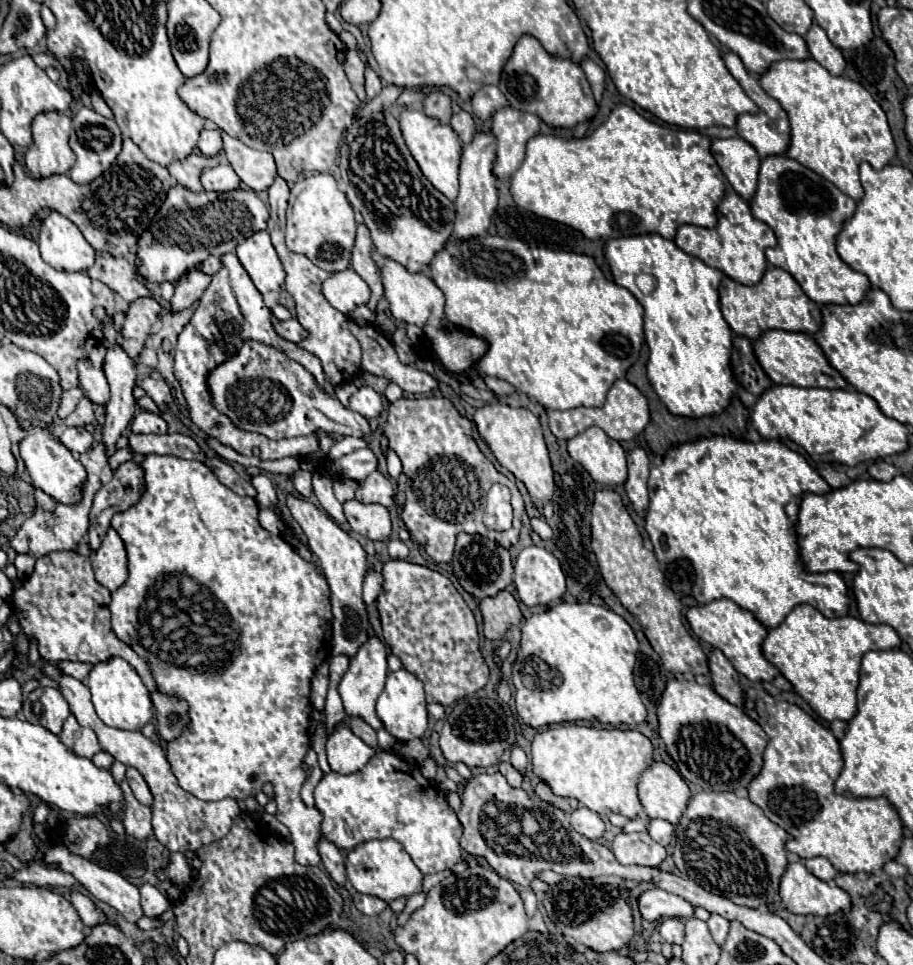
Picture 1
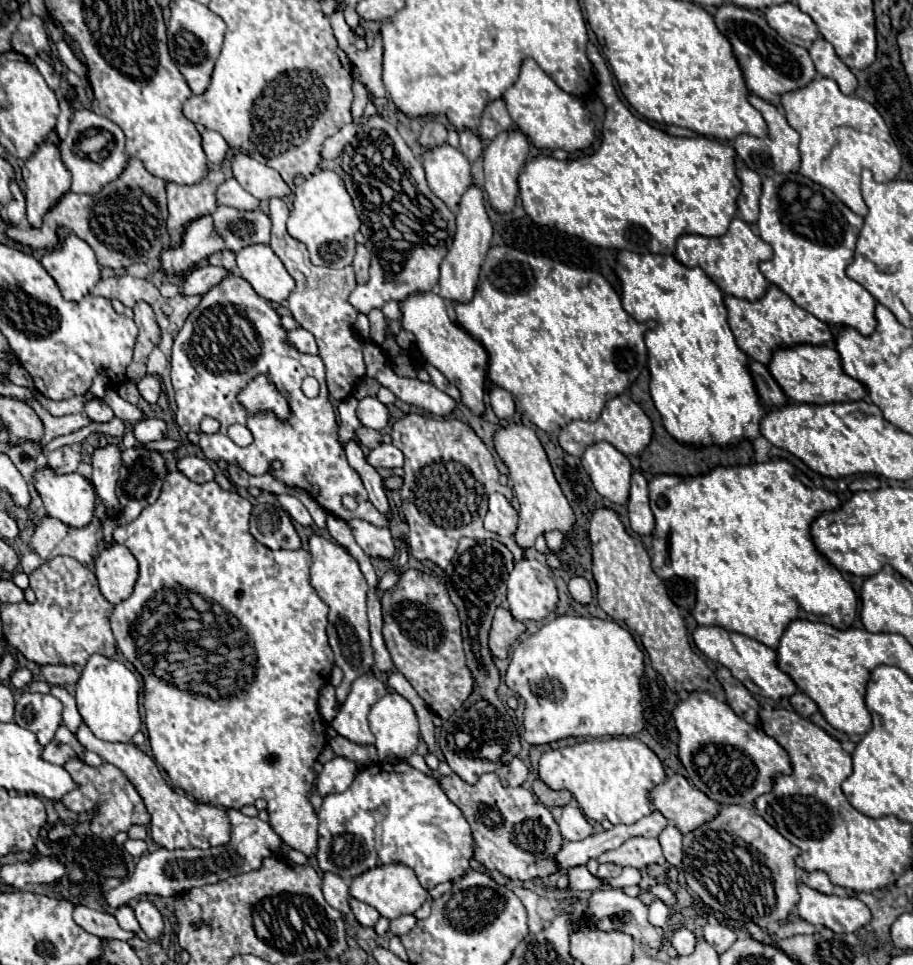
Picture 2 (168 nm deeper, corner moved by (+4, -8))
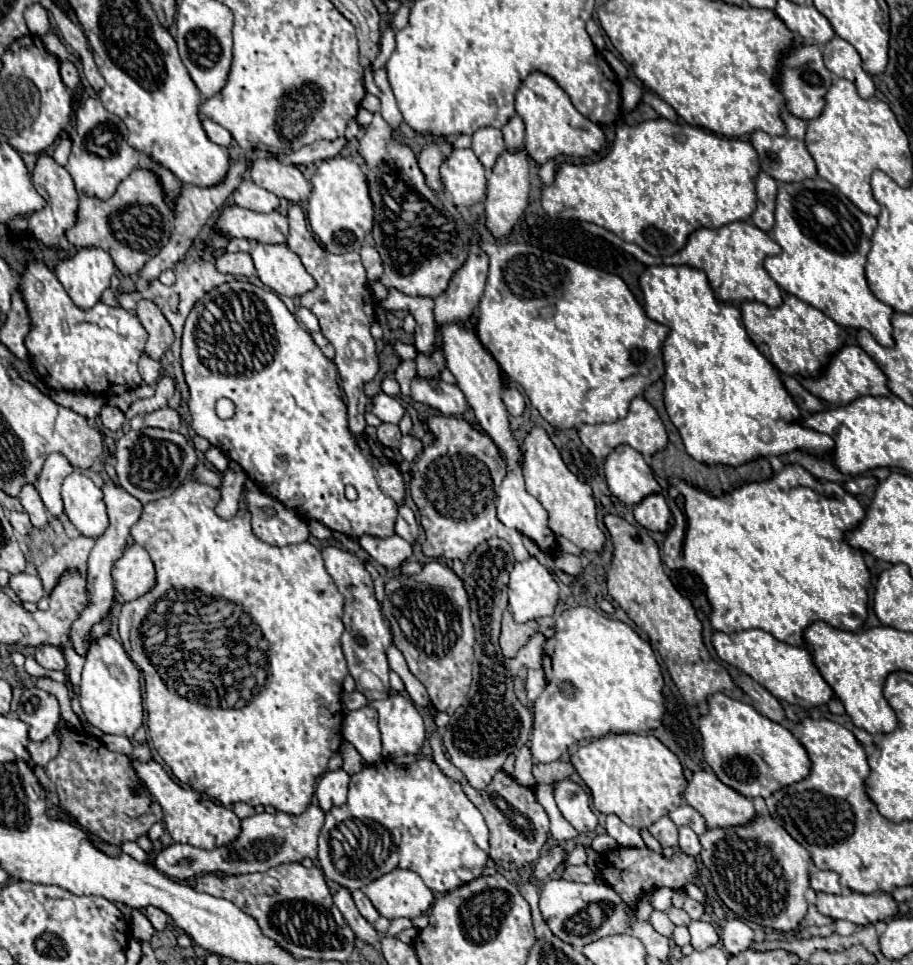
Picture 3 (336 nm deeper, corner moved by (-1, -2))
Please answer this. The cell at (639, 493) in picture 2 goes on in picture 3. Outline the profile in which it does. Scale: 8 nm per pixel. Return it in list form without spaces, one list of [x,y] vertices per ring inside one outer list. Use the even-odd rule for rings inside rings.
[[[652,493],[634,507],[634,519],[648,531],[664,533],[670,525],[670,509],[660,493]]]

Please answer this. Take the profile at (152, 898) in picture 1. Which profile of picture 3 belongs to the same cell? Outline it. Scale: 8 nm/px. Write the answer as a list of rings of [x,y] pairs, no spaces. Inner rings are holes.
[[[146,907],[146,909],[144,909],[144,915],[146,915],[148,921],[154,925],[156,931],[164,931],[164,927],[166,927],[166,923],[168,923],[168,915],[166,915],[162,909],[158,909],[158,907]]]

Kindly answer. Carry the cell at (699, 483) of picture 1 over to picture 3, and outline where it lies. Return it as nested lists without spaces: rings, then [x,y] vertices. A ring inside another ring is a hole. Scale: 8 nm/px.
[[[784,465],[768,481],[744,483],[718,497],[674,479],[668,483],[668,497],[676,495],[684,497],[688,523],[682,545],[684,563],[706,585],[712,605],[710,623],[716,631],[762,629],[788,645],[804,645],[802,631],[814,621],[826,621],[842,631],[858,631],[864,625],[870,573],[864,565],[864,555],[844,539],[844,533],[862,521],[864,509],[838,483],[818,481],[802,465]]]

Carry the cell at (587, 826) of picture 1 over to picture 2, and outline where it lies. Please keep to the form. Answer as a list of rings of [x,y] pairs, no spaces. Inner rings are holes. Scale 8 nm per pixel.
[[[575,805],[561,807],[561,817],[557,819],[557,825],[559,825],[563,839],[567,841],[581,841],[593,833],[591,823],[581,813],[581,809]]]

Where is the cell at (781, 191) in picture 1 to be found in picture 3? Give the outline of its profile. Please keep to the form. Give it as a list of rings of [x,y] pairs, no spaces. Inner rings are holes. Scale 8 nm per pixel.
[[[820,177],[804,179],[800,183],[778,183],[774,209],[776,223],[770,233],[782,247],[782,253],[768,257],[764,267],[786,293],[824,311],[838,325],[866,329],[880,345],[892,347],[890,315],[894,311],[872,295],[864,279],[864,263],[870,251],[870,237],[876,229],[876,217],[862,213],[852,203],[846,205],[846,201],[844,195],[836,195],[830,183]],[[824,203],[830,203],[830,215],[820,219],[812,207]],[[832,203],[842,203],[844,215],[842,211],[836,211],[836,207],[832,211]]]

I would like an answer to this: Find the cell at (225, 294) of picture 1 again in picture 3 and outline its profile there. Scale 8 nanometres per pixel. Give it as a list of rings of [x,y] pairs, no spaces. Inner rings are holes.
[[[230,281],[208,291],[184,323],[182,369],[190,391],[188,407],[192,429],[228,459],[236,461],[264,493],[298,511],[304,519],[316,519],[328,529],[342,531],[350,537],[362,537],[364,533],[388,537],[394,533],[396,507],[404,501],[402,475],[394,465],[382,465],[372,457],[364,437],[356,443],[350,435],[334,363],[324,357],[310,333],[302,329],[274,291],[266,291],[248,281]],[[222,397],[236,405],[232,419],[220,419],[216,415],[216,401]],[[346,485],[356,487],[356,501],[344,497]]]

